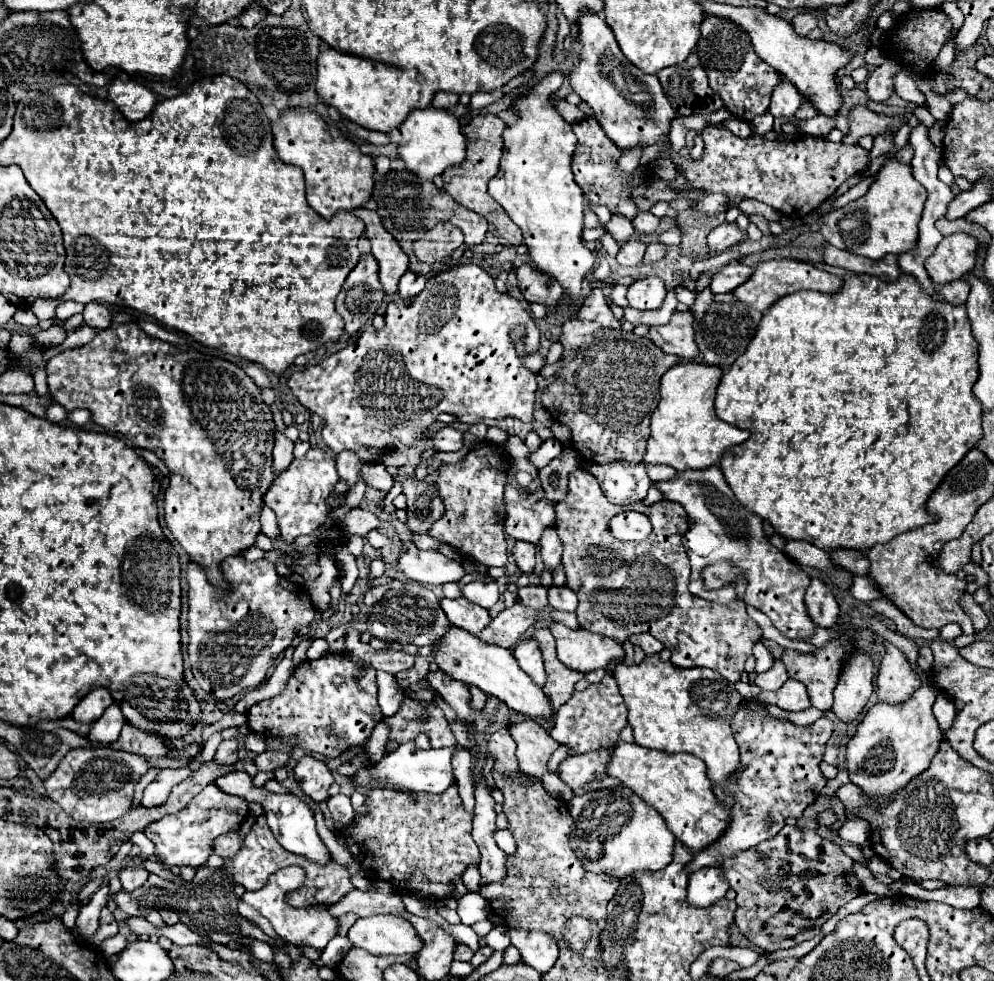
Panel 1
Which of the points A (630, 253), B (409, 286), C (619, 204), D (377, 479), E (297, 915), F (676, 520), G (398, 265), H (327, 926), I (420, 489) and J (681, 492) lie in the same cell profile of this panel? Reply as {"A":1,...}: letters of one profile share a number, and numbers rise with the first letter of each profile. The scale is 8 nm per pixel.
{"A":1,"B":2,"C":3,"D":4,"E":5,"F":6,"G":7,"H":5,"I":8,"J":9}

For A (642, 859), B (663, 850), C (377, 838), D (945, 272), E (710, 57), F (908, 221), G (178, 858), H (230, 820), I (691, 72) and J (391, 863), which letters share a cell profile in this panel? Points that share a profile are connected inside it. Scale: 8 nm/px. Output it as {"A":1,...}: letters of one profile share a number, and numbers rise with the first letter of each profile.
{"A":1,"B":1,"C":2,"D":3,"E":4,"F":5,"G":6,"H":6,"I":7,"J":2}

